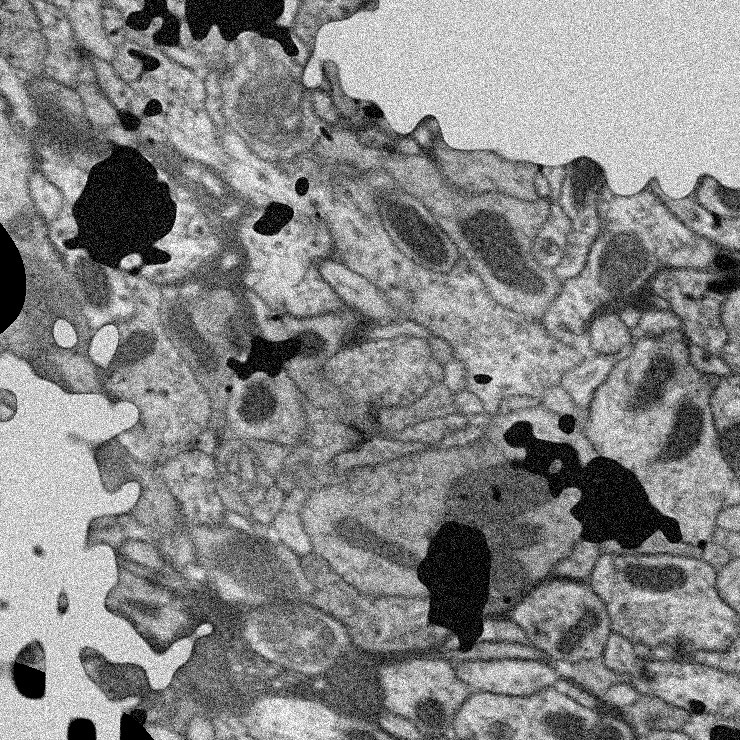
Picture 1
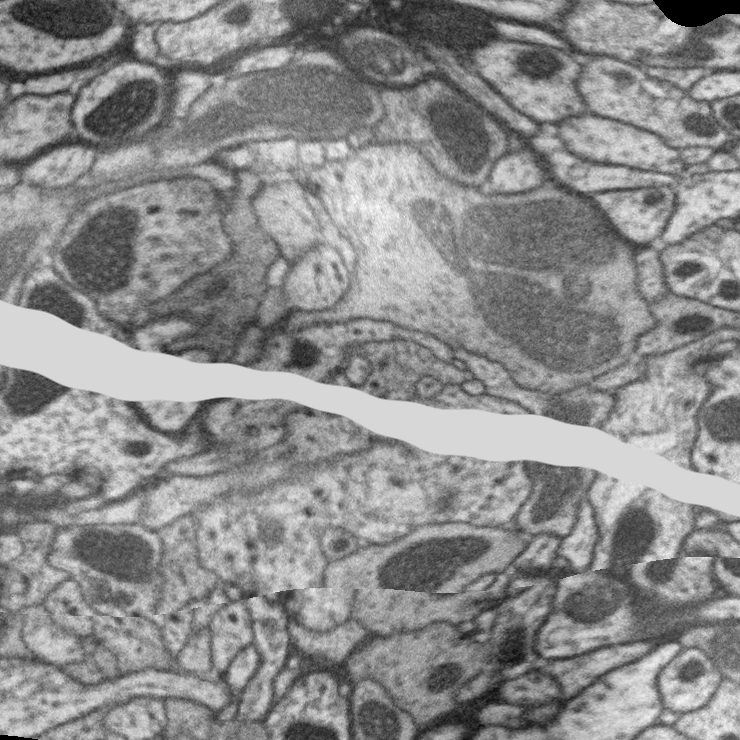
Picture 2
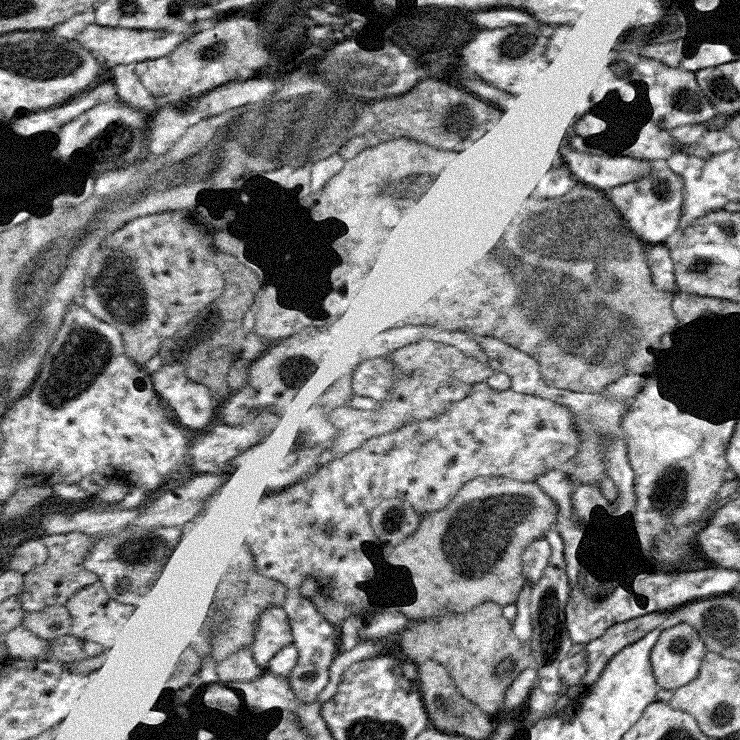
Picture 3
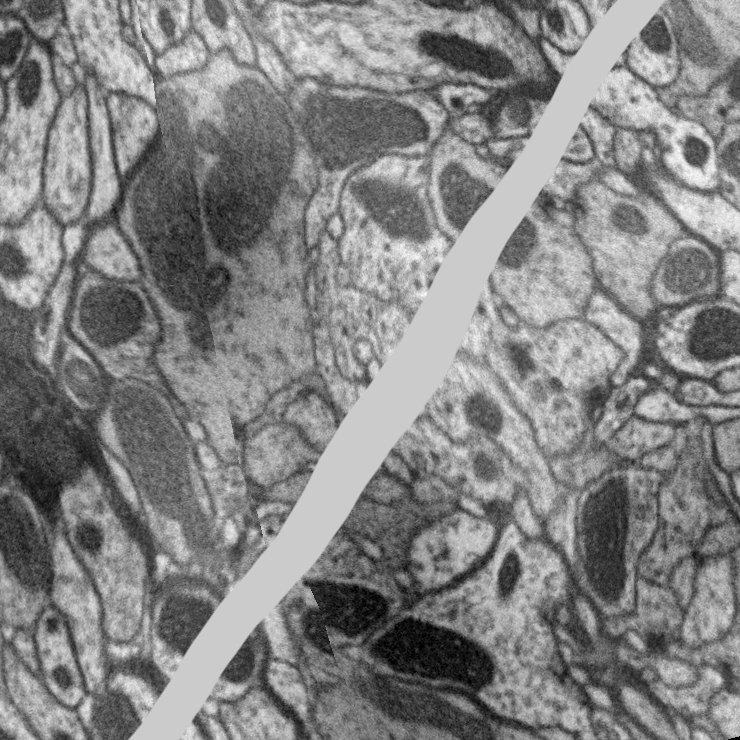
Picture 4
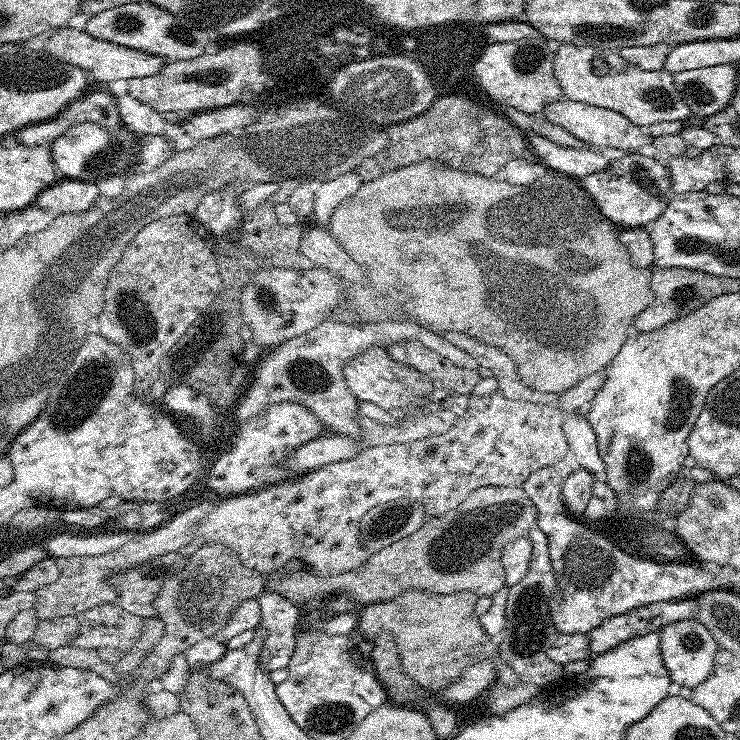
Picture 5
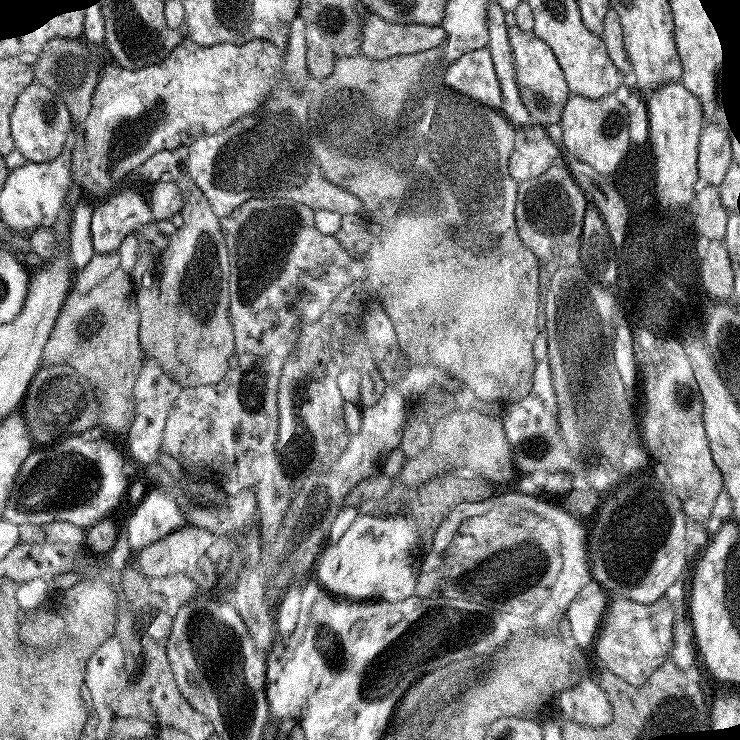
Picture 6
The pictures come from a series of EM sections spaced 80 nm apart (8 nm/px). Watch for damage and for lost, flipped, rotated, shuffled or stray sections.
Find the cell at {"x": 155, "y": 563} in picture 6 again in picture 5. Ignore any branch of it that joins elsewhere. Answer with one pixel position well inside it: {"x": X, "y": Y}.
{"x": 249, "y": 617}

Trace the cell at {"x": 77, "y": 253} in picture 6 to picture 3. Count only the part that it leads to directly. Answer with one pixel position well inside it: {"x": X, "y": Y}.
{"x": 599, "y": 653}

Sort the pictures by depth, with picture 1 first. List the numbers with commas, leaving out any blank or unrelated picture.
1, 5, 3, 2, 4, 6

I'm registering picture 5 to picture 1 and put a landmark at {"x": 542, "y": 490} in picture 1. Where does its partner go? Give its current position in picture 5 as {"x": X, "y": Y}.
{"x": 573, "y": 312}

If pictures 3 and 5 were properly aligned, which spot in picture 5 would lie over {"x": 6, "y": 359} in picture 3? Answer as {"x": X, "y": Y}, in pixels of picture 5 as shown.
{"x": 15, "y": 390}

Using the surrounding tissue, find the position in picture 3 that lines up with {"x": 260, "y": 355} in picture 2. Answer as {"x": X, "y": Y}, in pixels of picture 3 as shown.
{"x": 258, "y": 383}

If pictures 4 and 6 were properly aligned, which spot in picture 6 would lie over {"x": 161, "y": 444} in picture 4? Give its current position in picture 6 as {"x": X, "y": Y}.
{"x": 575, "y": 352}

